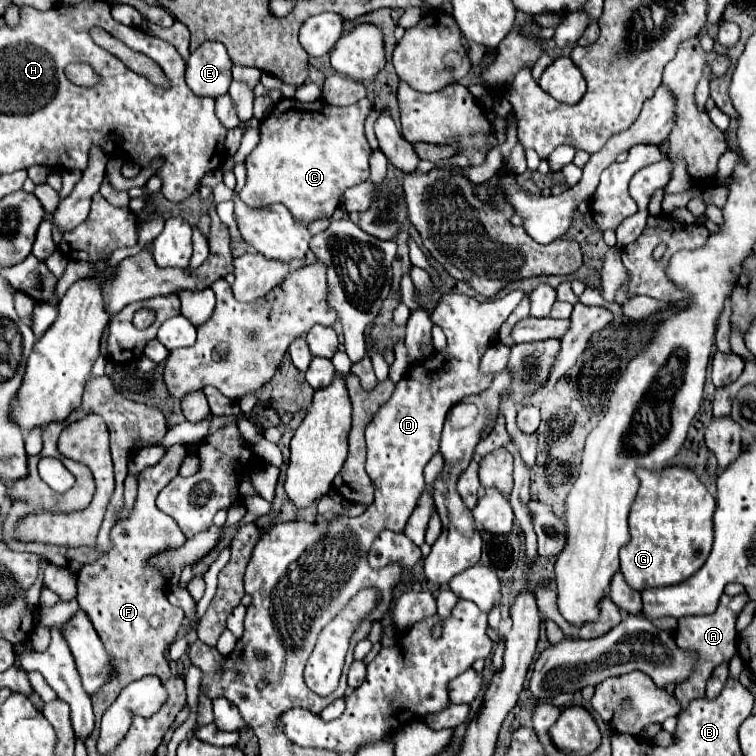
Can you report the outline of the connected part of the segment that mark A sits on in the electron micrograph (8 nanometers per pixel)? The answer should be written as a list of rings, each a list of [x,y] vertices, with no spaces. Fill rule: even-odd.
[[[723,594],[721,602],[719,602],[719,608],[713,614],[709,614],[709,616],[685,616],[685,618],[679,618],[679,626],[675,630],[675,642],[681,648],[691,648],[691,650],[699,652],[699,662],[697,662],[695,672],[689,676],[687,682],[675,686],[675,698],[679,698],[681,710],[687,710],[691,700],[703,698],[705,696],[705,684],[711,678],[711,674],[715,672],[715,668],[721,666],[721,664],[729,664],[731,658],[737,654],[735,652],[737,650],[735,648],[735,640],[737,640],[735,624],[737,624],[737,616],[741,614],[741,610],[743,610],[743,606],[747,602],[749,602],[747,594],[739,594],[739,596]]]

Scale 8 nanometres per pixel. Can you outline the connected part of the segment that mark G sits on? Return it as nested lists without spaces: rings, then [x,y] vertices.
[[[683,466],[655,474],[639,468],[639,492],[629,512],[631,542],[621,550],[621,572],[633,590],[675,586],[691,578],[707,560],[713,544],[715,498],[699,478]]]

